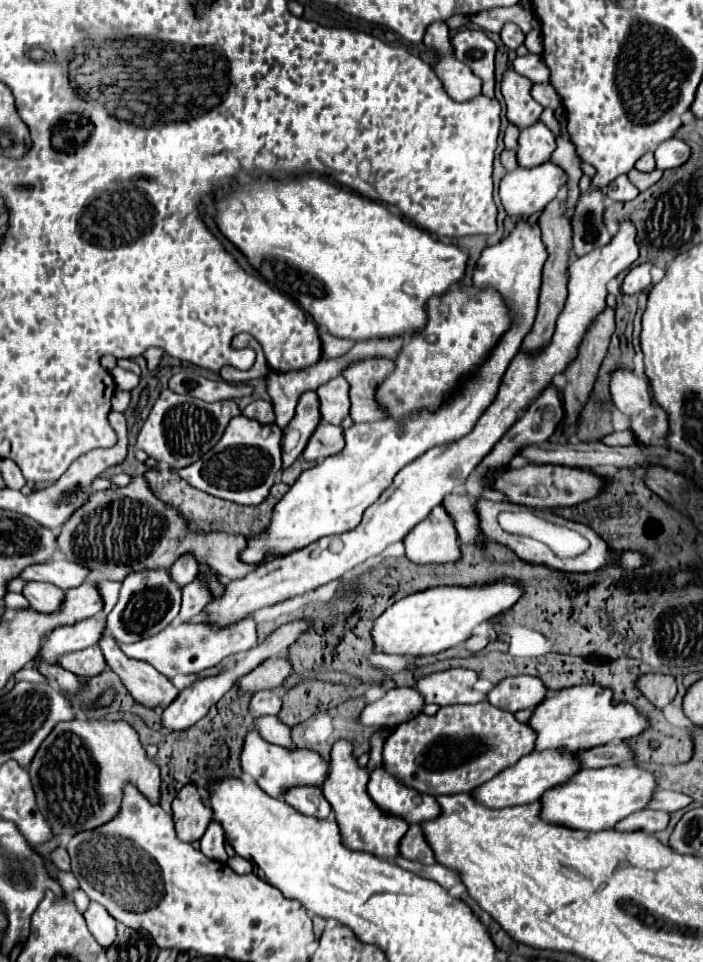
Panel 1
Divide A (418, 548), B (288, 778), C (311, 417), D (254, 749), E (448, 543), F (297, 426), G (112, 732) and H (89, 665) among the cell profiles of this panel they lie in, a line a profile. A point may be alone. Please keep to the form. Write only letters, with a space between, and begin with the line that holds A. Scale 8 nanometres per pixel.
A E
B D
C F
G
H

